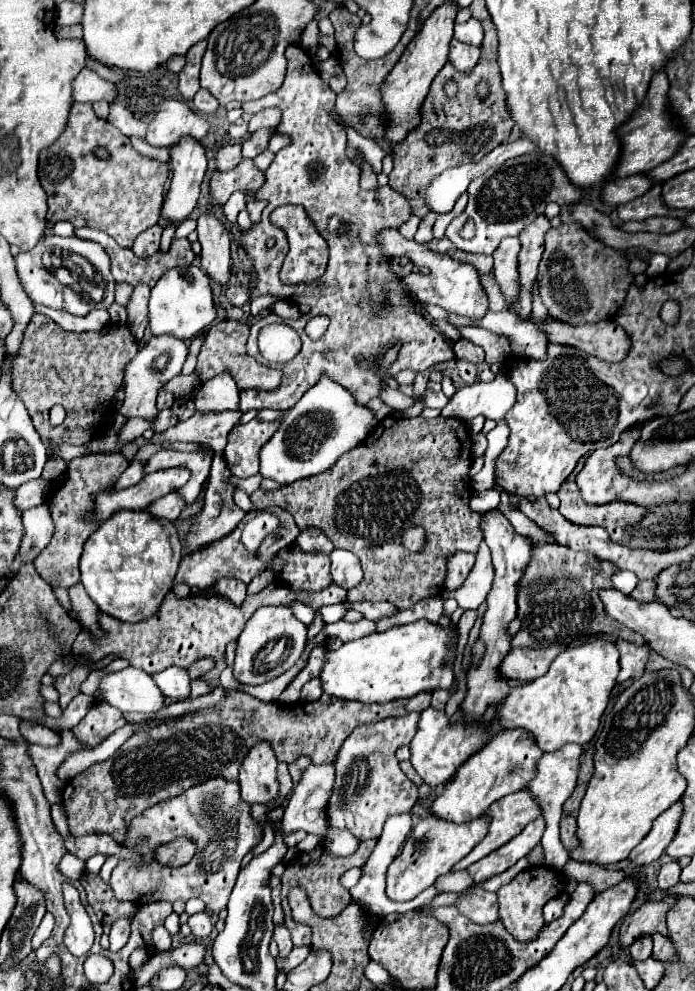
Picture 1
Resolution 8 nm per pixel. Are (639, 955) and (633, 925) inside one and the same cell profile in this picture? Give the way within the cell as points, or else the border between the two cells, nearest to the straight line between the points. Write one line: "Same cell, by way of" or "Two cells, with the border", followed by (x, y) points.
Two cells, with the border (629, 948), (630, 945), (634, 943), (634, 941), (636, 941), (636, 939), (640, 939), (640, 937), (645, 936), (651, 936)

